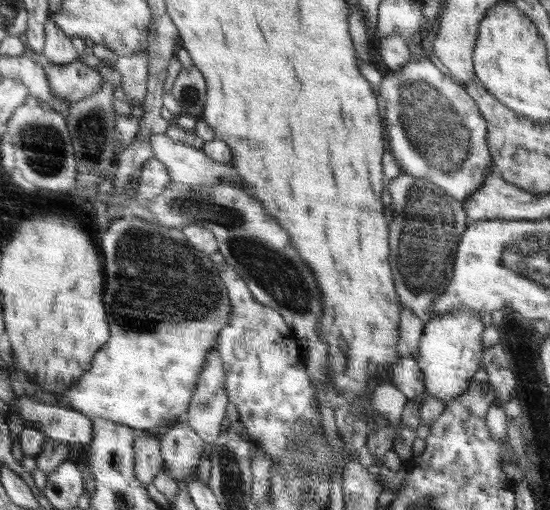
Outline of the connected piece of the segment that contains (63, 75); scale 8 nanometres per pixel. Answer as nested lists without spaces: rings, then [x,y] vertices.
[[[79,60],[67,64],[47,64],[45,73],[53,95],[69,102],[83,100],[95,94],[104,80],[95,67]]]

